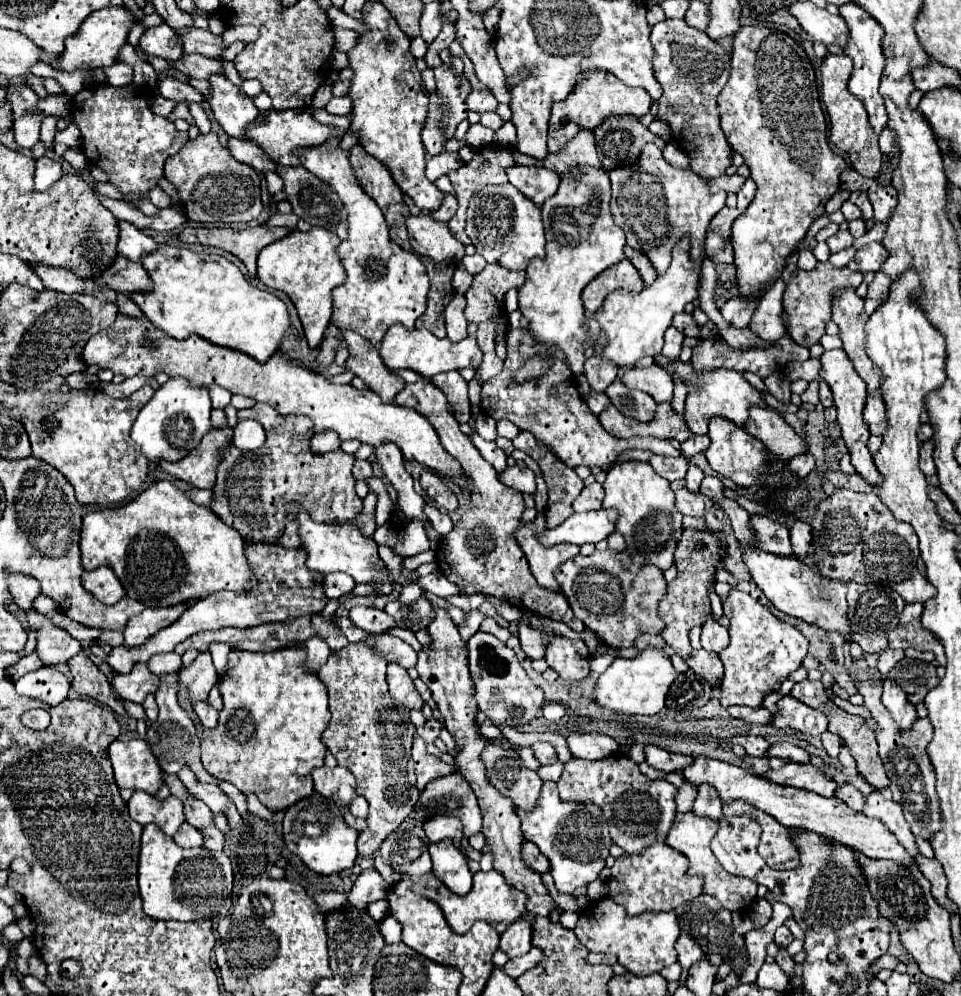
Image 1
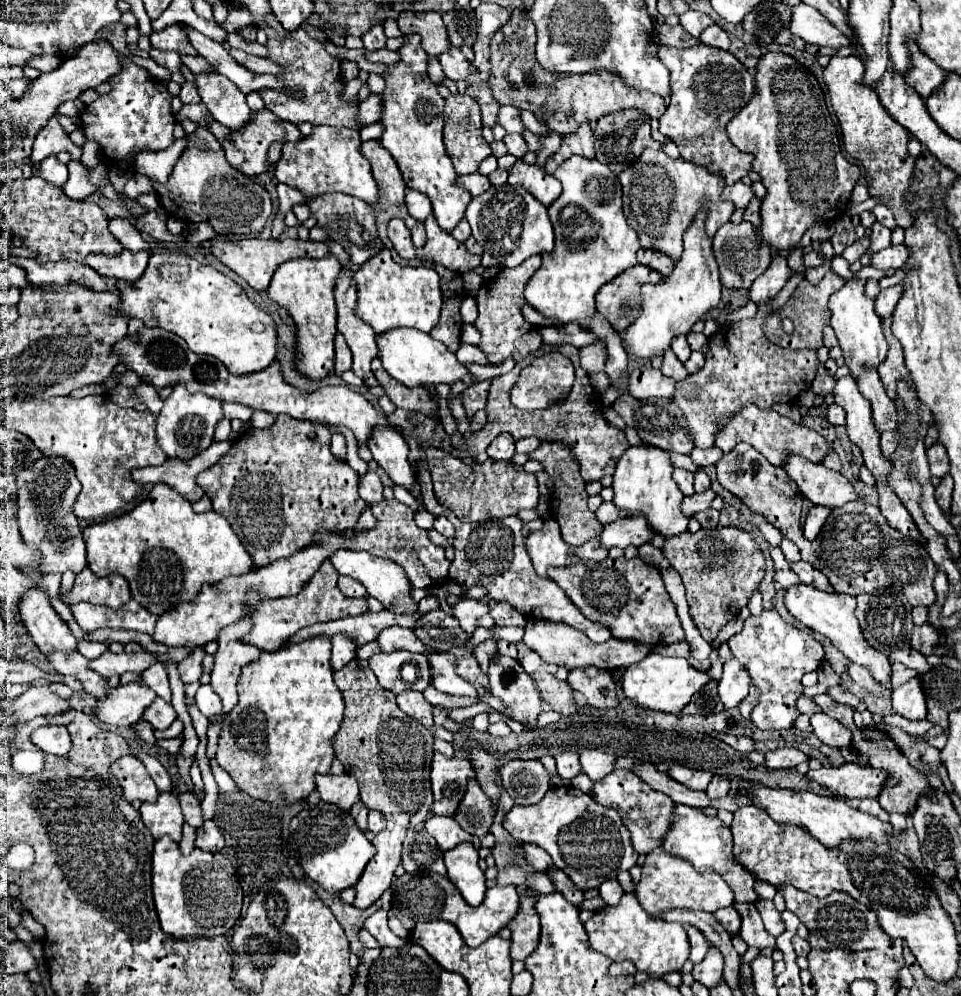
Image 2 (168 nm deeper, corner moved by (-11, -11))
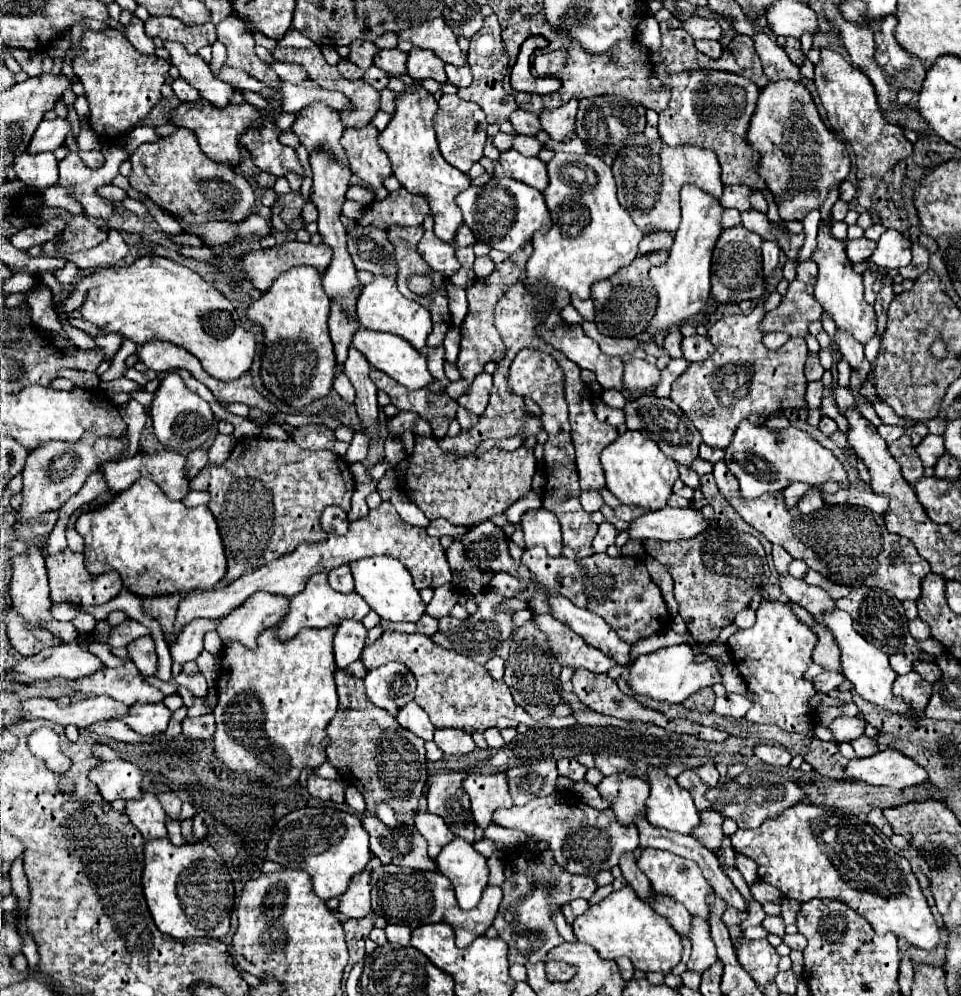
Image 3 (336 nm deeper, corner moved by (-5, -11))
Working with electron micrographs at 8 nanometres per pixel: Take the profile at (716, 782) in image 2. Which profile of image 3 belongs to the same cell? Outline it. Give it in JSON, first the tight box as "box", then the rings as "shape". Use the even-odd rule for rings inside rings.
{"box":[696,764,718,786],"shape":[[[704,764],[700,768],[696,768],[696,774],[702,778],[704,784],[708,786],[716,786],[718,784],[718,770],[714,764]]]}

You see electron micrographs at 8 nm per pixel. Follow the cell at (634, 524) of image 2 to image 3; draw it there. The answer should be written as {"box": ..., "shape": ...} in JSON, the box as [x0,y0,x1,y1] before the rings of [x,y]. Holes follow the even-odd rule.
{"box":[626,508,708,540],"shape":[[[660,508],[654,512],[642,514],[642,518],[634,518],[630,522],[630,528],[626,528],[626,534],[630,540],[684,540],[692,538],[698,532],[706,530],[708,522],[702,518],[700,512],[692,508]]]}

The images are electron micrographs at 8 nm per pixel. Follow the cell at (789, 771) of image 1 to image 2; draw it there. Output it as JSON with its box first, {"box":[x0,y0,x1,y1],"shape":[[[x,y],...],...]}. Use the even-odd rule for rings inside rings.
{"box":[806,764,890,802],"shape":[[[860,764],[810,770],[806,776],[830,788],[832,792],[838,794],[838,798],[846,798],[848,802],[860,798],[876,798],[890,778],[886,770],[876,770],[872,766],[860,766]]]}

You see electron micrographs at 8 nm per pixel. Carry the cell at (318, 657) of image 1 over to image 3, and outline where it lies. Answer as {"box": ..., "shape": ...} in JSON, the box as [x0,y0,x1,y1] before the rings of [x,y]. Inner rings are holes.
{"box":[334,620,368,668],"shape":[[[348,620],[338,626],[334,636],[334,660],[338,668],[346,668],[348,664],[360,658],[366,632],[368,630],[364,628],[364,624],[356,620]]]}

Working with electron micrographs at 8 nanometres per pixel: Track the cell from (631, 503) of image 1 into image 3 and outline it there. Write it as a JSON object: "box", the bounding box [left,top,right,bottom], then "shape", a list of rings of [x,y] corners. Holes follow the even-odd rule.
{"box":[602,430,678,508],"shape":[[[626,430],[610,446],[602,450],[602,468],[606,472],[606,488],[622,502],[640,508],[664,508],[672,494],[672,484],[678,480],[678,466],[664,456],[656,442],[638,432]]]}

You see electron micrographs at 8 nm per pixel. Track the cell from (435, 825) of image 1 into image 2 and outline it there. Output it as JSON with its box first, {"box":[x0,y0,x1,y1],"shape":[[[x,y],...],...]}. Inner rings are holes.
{"box":[424,814,472,852],"shape":[[[432,814],[432,816],[426,820],[424,828],[426,828],[426,832],[438,842],[438,848],[440,848],[442,852],[452,850],[452,848],[458,846],[460,842],[470,842],[470,840],[472,840],[472,836],[466,834],[466,832],[458,826],[458,822],[456,822],[454,818],[450,818],[450,816],[436,816],[436,814]]]}

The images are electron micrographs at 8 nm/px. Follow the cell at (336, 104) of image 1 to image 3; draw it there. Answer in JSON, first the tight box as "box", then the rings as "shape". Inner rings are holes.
{"box":[380,90,394,114],"shape":[[[382,90],[380,92],[380,110],[382,112],[388,112],[388,114],[392,114],[394,112],[394,92],[392,90]]]}

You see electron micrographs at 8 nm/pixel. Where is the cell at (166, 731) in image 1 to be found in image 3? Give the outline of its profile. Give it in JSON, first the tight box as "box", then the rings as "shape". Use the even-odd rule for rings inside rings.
{"box":[170,620,216,664],"shape":[[[194,620],[194,622],[190,622],[182,630],[180,638],[176,638],[176,642],[170,644],[172,660],[178,662],[178,664],[186,664],[186,662],[196,660],[200,656],[200,652],[204,650],[202,638],[210,630],[216,630],[216,622],[212,622],[212,620]]]}

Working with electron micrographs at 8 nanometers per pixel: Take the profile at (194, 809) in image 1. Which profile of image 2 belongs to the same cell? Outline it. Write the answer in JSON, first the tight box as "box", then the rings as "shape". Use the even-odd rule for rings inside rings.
{"box":[178,792,204,828],"shape":[[[186,792],[186,794],[178,794],[178,802],[180,802],[180,806],[182,806],[184,820],[186,820],[190,826],[194,826],[194,828],[202,826],[204,818],[202,818],[200,802],[198,802],[190,792]]]}

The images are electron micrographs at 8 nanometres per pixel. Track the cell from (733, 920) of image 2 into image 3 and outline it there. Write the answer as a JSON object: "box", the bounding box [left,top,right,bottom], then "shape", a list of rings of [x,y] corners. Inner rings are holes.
{"box":[722,908,746,926],"shape":[[[726,908],[724,914],[722,914],[722,922],[724,922],[726,926],[740,924],[744,918],[746,918],[746,912],[738,912],[736,908]]]}

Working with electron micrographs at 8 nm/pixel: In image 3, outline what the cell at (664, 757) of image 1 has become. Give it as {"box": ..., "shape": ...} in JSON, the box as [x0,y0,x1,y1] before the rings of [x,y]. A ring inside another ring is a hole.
{"box":[676,770,710,810],"shape":[[[684,770],[682,774],[678,774],[676,782],[696,798],[696,804],[698,804],[700,810],[704,810],[704,808],[708,810],[710,808],[710,804],[704,798],[704,792],[708,790],[708,786],[698,778],[698,774],[694,770]]]}

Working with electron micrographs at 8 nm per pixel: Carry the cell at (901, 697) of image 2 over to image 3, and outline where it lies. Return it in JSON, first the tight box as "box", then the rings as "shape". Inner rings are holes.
{"box":[894,672,932,712],"shape":[[[908,672],[904,676],[898,676],[894,682],[894,694],[904,698],[908,706],[916,712],[922,712],[928,704],[928,698],[932,696],[932,684],[926,682],[920,674]]]}

